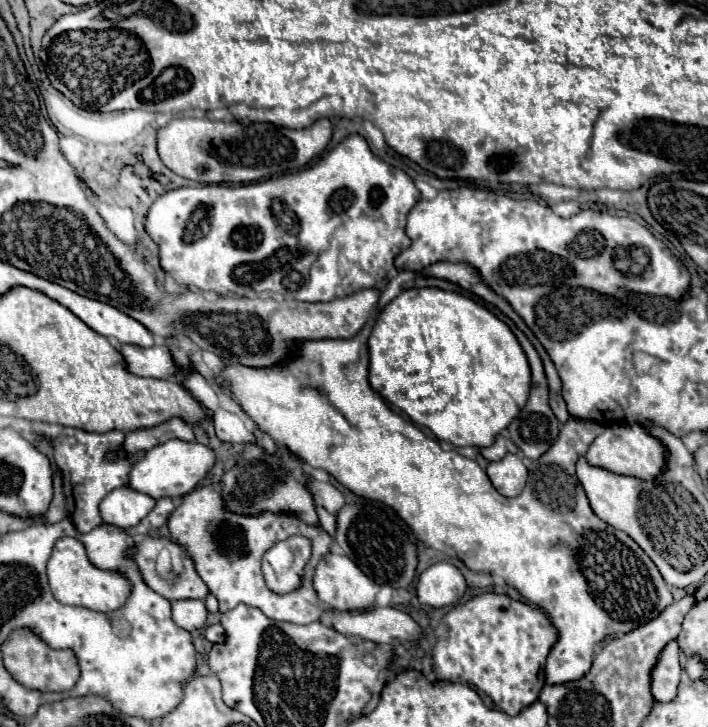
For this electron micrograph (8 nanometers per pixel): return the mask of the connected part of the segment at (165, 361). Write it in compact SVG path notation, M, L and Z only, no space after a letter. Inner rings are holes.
M166 344L140 348L140 346L120 346L124 360L130 372L138 376L152 376L152 378L172 378L178 372L178 366L172 358L172 352Z

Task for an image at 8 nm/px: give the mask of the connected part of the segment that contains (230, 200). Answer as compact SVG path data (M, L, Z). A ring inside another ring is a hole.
M348 134L340 144L336 144L328 154L324 154L318 162L314 162L312 166L288 174L288 176L280 176L280 178L270 178L270 180L262 180L262 182L252 182L252 184L242 184L242 186L226 186L226 184L204 184L198 188L178 188L178 190L170 190L164 196L160 196L154 206L150 208L148 216L146 216L146 232L152 236L152 240L160 246L160 264L166 272L170 272L178 284L184 286L196 286L200 290L214 290L218 294L226 294L226 292L236 292L236 294L244 294L244 286L250 286L256 294L262 292L276 292L282 294L286 298L294 298L300 302L328 302L334 298L342 298L348 296L356 290L362 288L384 288L386 280L390 276L390 272L394 270L394 258L410 246L410 238L406 236L406 216L410 212L410 208L420 200L420 192L414 186L412 178L400 170L394 168L390 164L386 164L384 160L380 160L378 156L372 154L368 142L364 140L364 136L360 134Z

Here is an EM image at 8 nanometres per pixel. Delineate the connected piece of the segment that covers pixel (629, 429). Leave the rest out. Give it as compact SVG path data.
M612 424L612 426L608 426L590 444L590 448L586 452L588 464L606 468L614 474L634 476L634 478L640 478L640 480L656 478L662 472L662 468L666 466L666 456L668 456L666 448L638 424L632 424L632 426L630 424Z

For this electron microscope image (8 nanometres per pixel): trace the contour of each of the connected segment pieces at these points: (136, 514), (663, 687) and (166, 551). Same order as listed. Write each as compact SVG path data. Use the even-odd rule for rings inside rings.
M130 486L116 488L100 504L104 522L112 522L120 528L136 526L136 520L142 520L155 505L155 500Z
M670 642L662 650L660 660L652 670L652 694L656 702L670 702L676 698L676 688L682 674L678 654L680 654L678 644Z
M144 534L140 538L140 542L136 542L132 548L128 548L126 552L128 558L134 558L144 582L158 592L160 596L168 598L170 602L176 600L186 600L186 598L206 598L208 588L204 586L204 582L200 580L192 556L184 550L184 546L172 542L168 536L160 536L160 534Z

